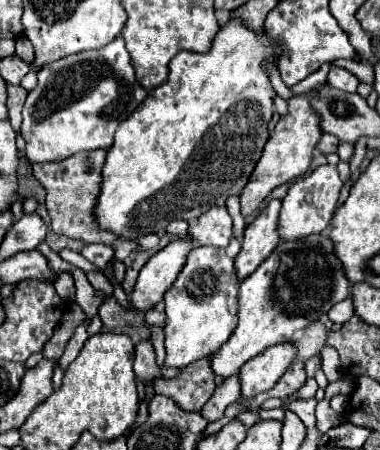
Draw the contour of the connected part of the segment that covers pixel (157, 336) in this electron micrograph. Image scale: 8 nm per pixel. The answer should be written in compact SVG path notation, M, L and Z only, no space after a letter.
M152 326L150 339L155 347L156 364L161 367L164 364L166 355L164 347L165 334L163 328L160 326Z

